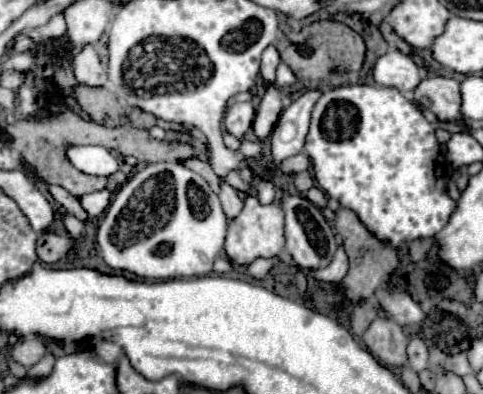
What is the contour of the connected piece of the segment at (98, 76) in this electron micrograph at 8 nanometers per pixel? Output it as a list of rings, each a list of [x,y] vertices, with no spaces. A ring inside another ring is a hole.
[[[86,43],[86,47],[82,47],[76,53],[74,75],[76,75],[76,81],[84,85],[106,85],[108,83],[106,67],[100,63],[98,53],[92,43]]]

